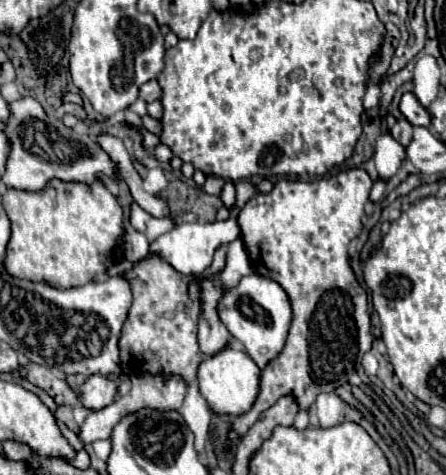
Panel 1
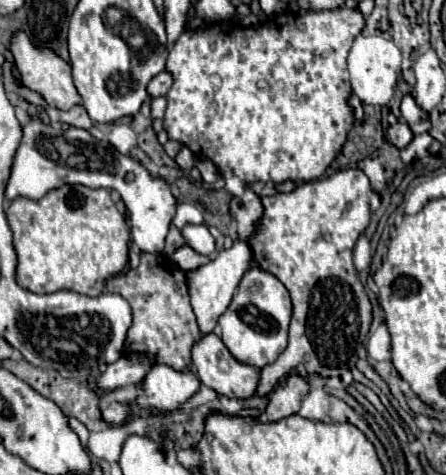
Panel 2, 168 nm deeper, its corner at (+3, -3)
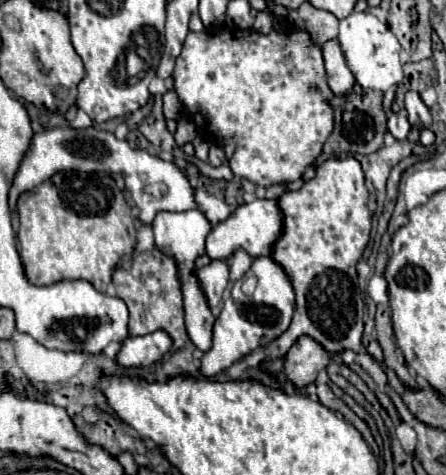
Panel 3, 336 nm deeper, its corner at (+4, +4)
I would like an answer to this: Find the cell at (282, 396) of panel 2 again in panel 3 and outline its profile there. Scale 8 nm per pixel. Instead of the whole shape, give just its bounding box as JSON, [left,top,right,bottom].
[285,336,331,388]

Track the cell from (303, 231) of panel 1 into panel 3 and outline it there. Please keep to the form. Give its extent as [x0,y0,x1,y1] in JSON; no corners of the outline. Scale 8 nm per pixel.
[267,156,371,360]

